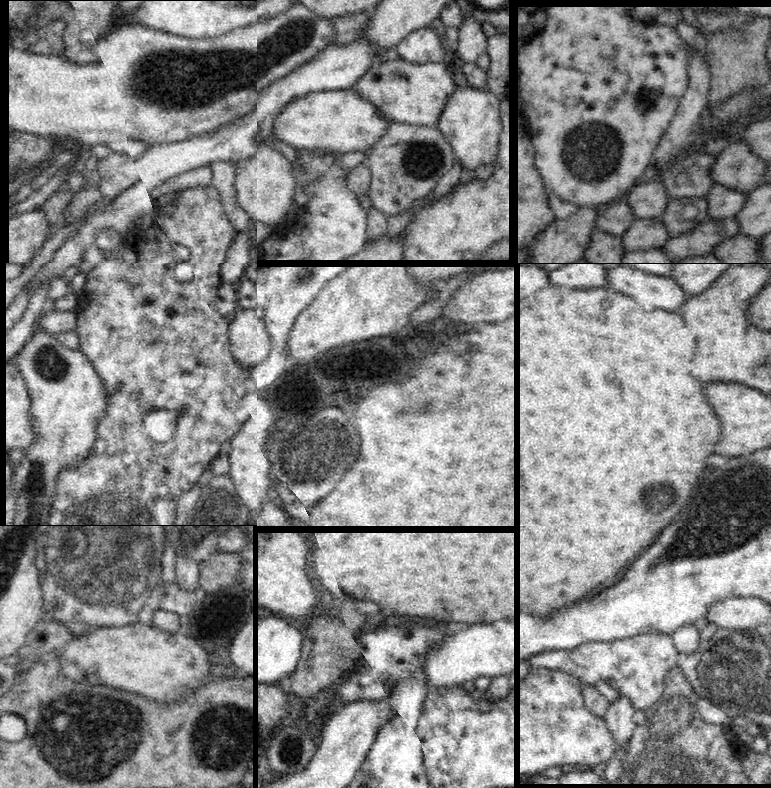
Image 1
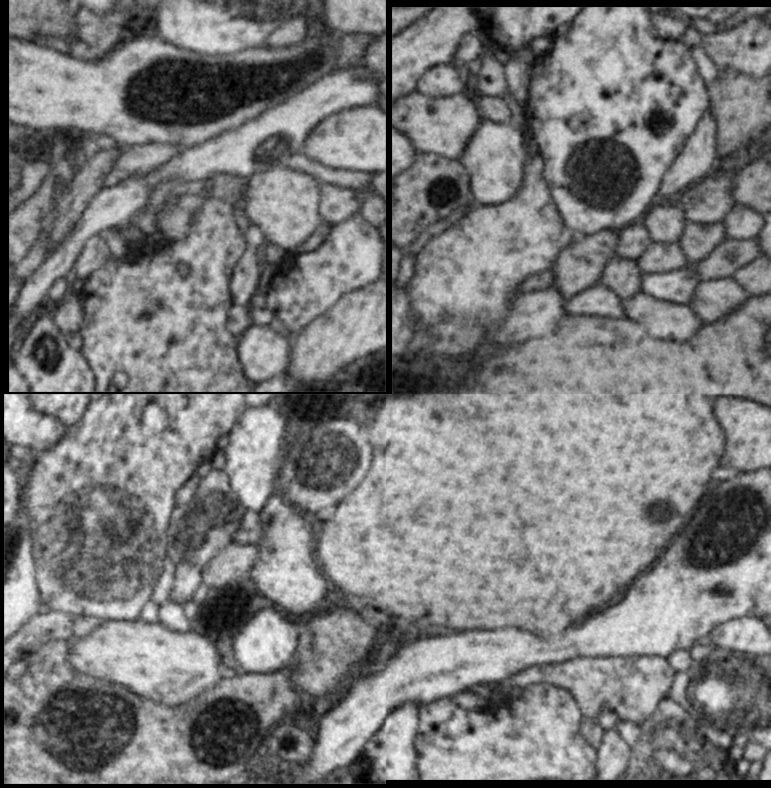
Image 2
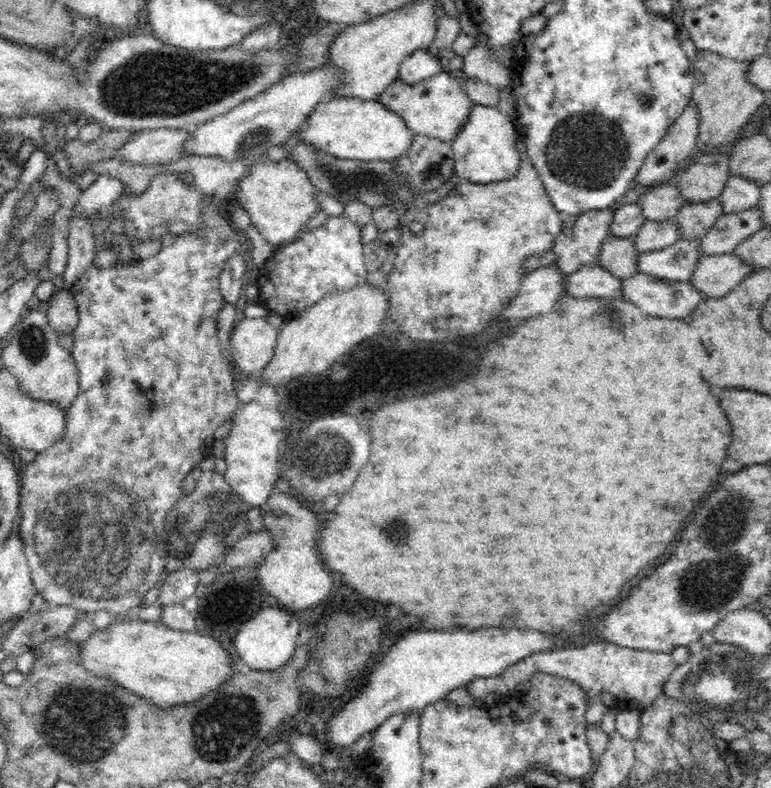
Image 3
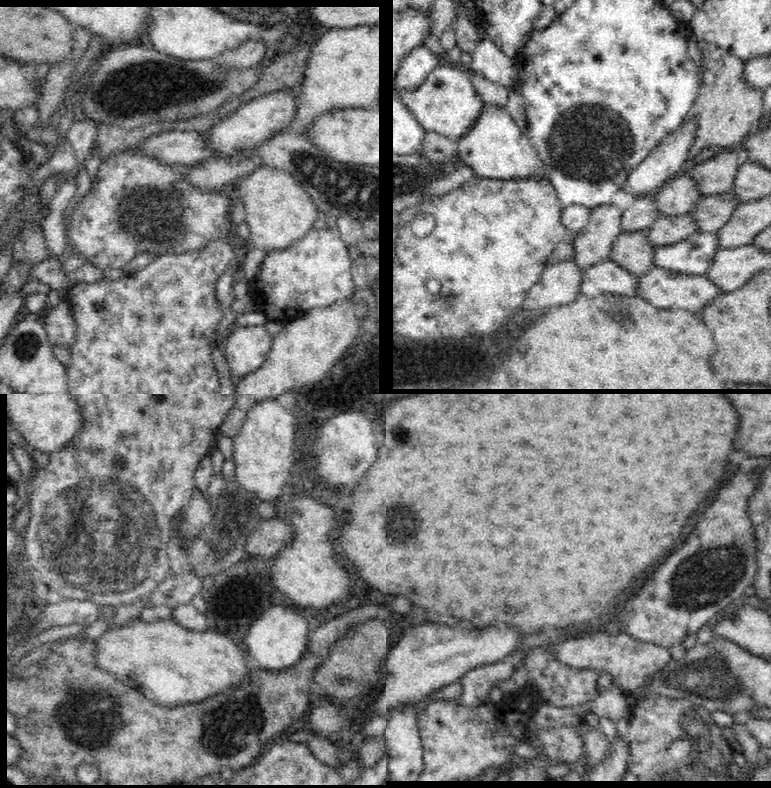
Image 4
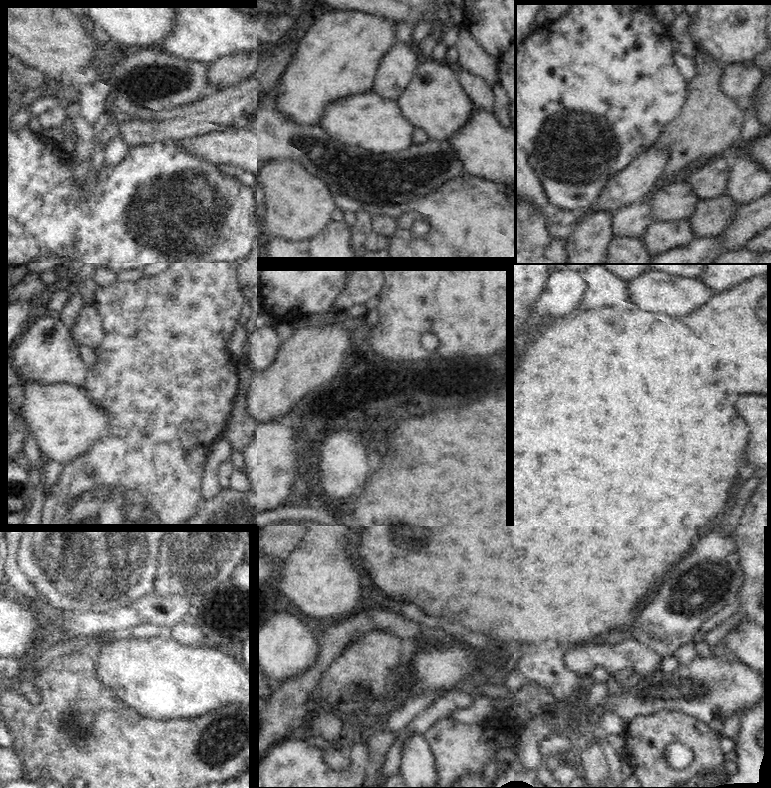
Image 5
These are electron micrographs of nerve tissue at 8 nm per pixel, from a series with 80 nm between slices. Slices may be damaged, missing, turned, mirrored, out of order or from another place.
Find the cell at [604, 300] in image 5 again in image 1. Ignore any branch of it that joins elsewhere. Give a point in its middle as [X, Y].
[586, 272]

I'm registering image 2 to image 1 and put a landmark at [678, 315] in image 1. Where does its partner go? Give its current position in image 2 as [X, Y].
[685, 345]

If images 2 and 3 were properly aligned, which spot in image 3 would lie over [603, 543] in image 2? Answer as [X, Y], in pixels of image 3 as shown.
[604, 537]

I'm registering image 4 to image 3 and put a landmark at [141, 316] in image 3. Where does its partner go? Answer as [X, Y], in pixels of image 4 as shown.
[134, 323]

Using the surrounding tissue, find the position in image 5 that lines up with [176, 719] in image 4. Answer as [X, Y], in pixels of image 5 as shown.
[168, 732]

